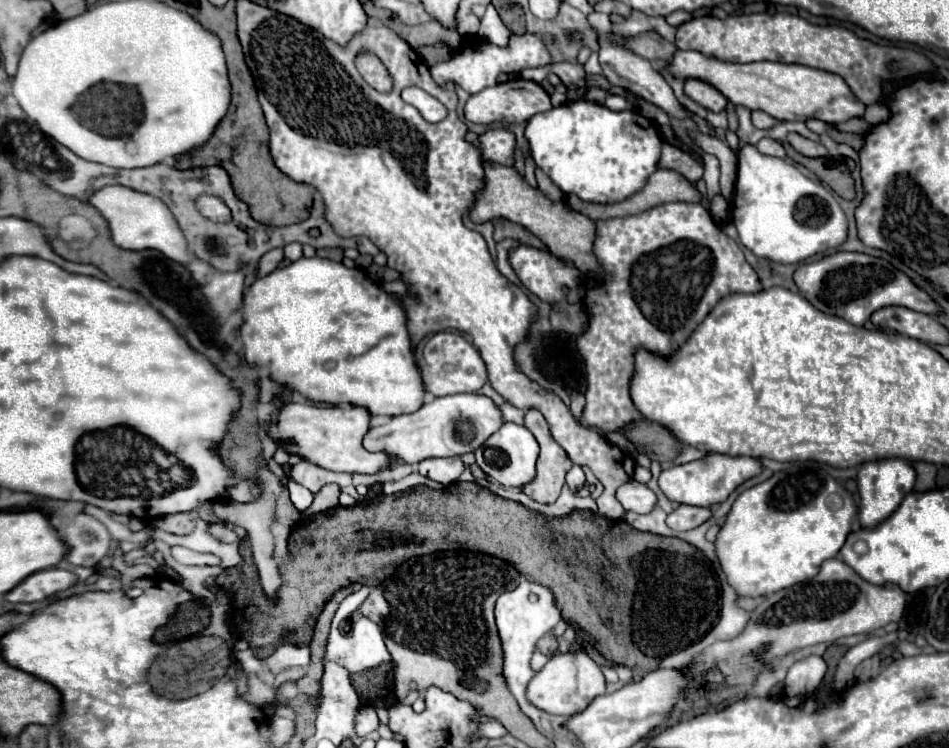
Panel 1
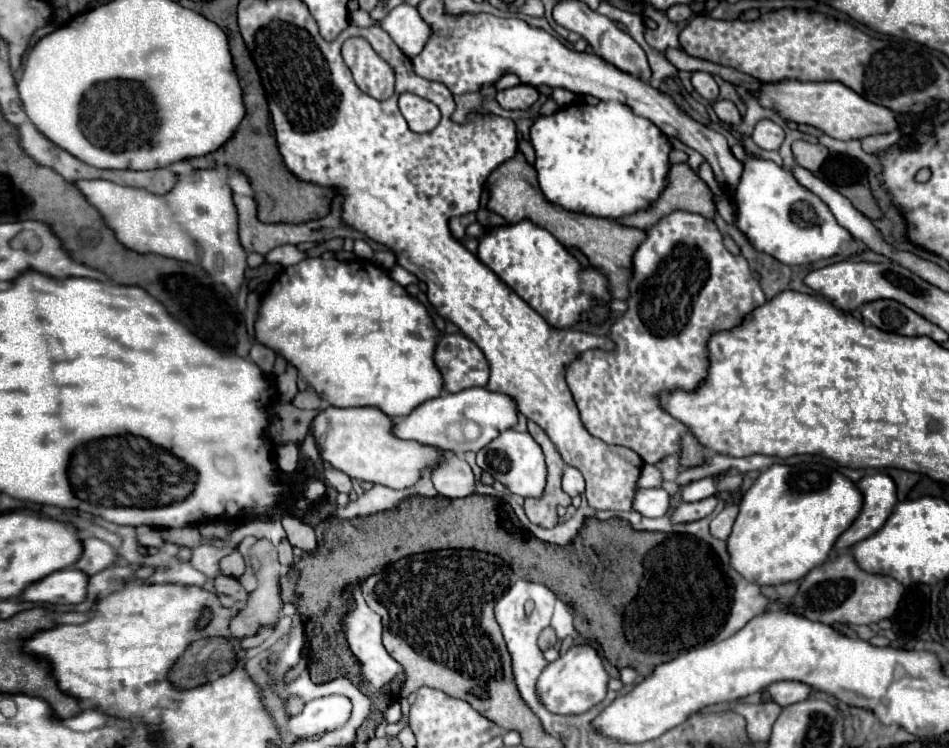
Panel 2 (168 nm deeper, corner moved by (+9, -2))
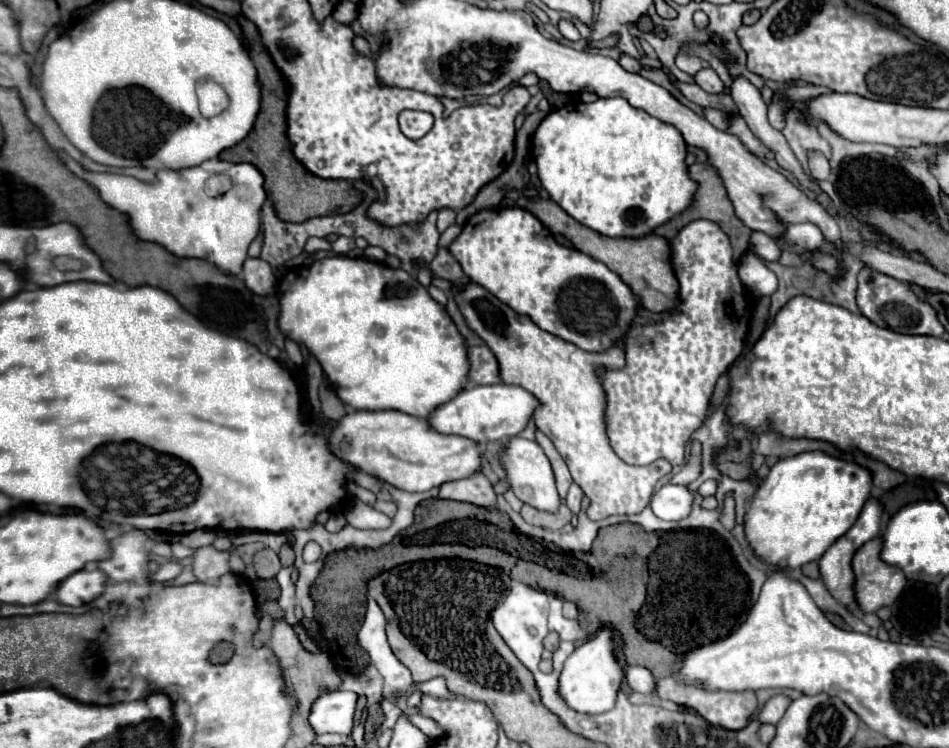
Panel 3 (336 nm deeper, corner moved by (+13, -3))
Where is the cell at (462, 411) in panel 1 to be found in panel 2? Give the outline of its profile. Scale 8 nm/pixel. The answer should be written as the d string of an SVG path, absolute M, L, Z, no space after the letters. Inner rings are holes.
M472 387L460 393L444 393L436 399L422 403L408 417L396 423L396 437L414 439L426 445L436 445L444 451L466 453L480 451L498 433L512 429L518 423L516 401L510 395L488 391L486 387Z

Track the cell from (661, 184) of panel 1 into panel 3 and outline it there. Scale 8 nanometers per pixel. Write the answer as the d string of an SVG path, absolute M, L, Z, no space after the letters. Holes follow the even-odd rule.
M692 164L692 166L688 168L688 172L690 172L690 178L698 184L698 190L696 190L696 194L694 194L694 198L692 198L692 204L690 204L684 212L680 212L680 214L674 216L672 220L668 220L666 224L654 228L654 232L656 232L658 236L662 236L662 238L672 238L672 236L678 234L678 230L680 230L682 226L686 226L686 224L692 222L692 220L698 220L698 218L712 220L712 222L716 222L716 224L724 230L724 234L728 234L728 238L730 238L730 242L732 242L732 250L734 250L734 260L738 262L738 260L742 258L742 254L748 252L748 238L750 238L750 232L752 232L752 230L746 228L746 226L734 216L734 210L732 210L732 204L730 204L730 200L728 200L728 196L726 196L726 190L724 190L724 186L722 186L722 182L720 182L720 178L718 178L718 174L716 174L716 170L714 170L712 166L708 166L708 164Z

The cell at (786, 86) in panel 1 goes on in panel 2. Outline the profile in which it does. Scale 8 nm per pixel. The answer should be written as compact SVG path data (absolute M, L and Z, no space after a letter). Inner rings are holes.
M780 81L780 83L764 83L762 91L756 93L758 101L764 107L774 109L780 117L790 119L794 123L806 123L814 125L816 129L824 131L826 135L850 141L850 139L864 139L868 135L880 135L880 133L892 133L898 129L896 113L888 107L870 103L868 99L860 97L850 87L838 83L838 81L824 81L824 83L812 83L812 81Z

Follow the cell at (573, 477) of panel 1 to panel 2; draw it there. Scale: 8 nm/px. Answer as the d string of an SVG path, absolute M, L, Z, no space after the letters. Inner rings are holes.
M566 467L564 471L564 479L562 479L562 489L570 495L570 497L576 497L576 495L582 495L584 493L584 477L578 469L574 467Z

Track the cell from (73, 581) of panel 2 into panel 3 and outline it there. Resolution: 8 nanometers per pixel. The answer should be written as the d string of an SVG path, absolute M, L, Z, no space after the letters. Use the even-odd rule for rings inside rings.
M78 570L58 584L54 598L66 606L82 606L102 594L106 576L100 570Z

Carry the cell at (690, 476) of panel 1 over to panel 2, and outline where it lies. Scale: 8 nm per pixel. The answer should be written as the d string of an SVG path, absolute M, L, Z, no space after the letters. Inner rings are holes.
M710 477L682 487L682 499L684 501L700 501L700 499L706 499L712 495L716 495L716 481Z

